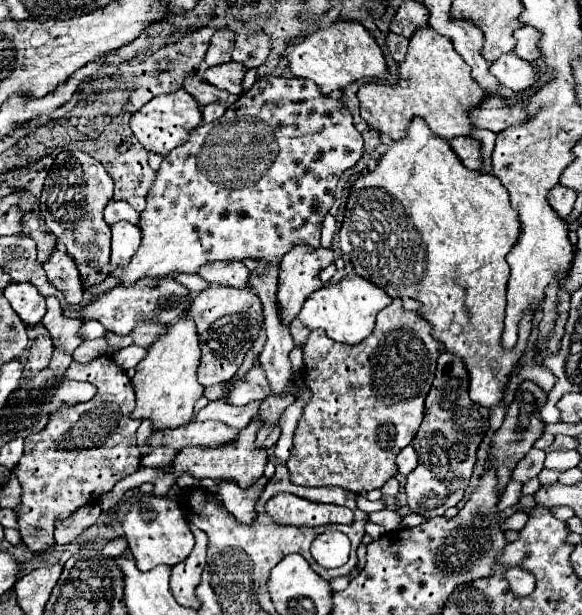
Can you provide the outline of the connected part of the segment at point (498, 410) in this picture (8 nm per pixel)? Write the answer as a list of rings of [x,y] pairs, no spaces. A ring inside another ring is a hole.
[[[496,405],[490,408],[489,424],[494,431],[498,430],[504,420],[506,409],[502,405]]]

